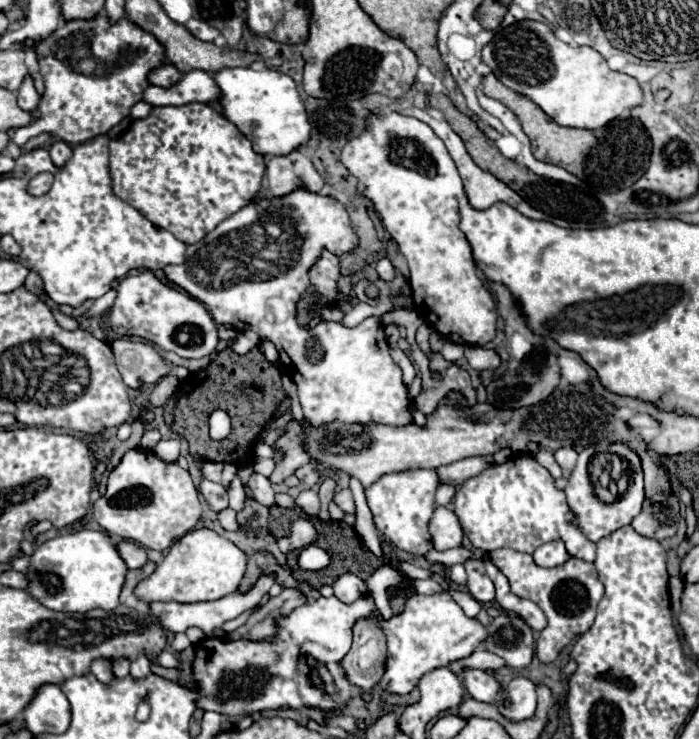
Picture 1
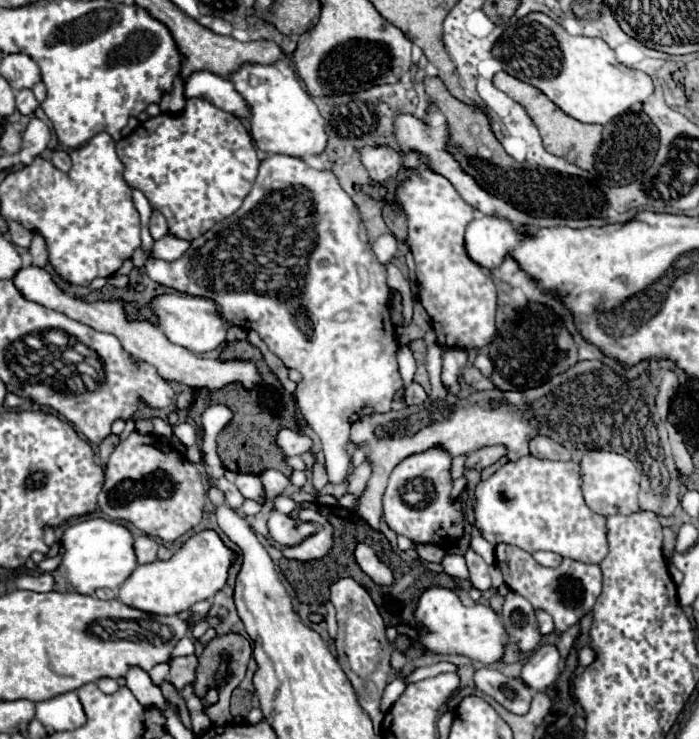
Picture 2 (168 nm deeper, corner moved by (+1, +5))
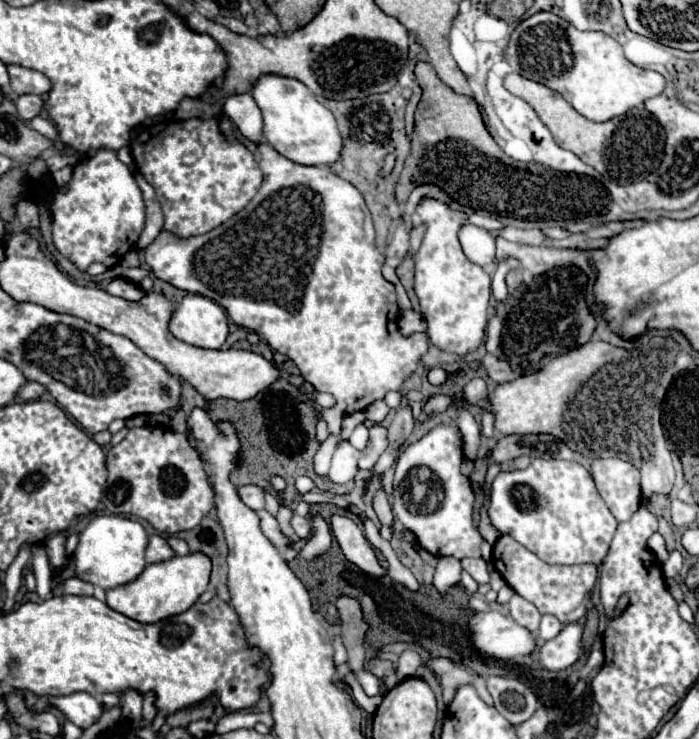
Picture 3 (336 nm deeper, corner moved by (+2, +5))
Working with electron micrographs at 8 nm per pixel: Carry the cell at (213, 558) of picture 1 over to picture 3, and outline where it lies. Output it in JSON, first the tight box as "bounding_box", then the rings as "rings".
{"bounding_box":[106,553,212,623],"rings":[[[190,553],[184,557],[172,557],[162,563],[148,565],[138,579],[132,583],[114,587],[106,591],[106,605],[134,621],[140,623],[158,623],[166,617],[184,613],[190,609],[196,599],[206,591],[208,581],[210,581],[210,569],[212,563],[206,555],[202,553]]]}

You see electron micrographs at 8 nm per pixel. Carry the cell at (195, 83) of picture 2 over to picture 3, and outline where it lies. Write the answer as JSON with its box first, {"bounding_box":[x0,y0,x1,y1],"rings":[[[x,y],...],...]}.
{"bounding_box":[224,93,264,143],"rings":[[[244,93],[240,97],[228,97],[224,111],[226,111],[226,117],[232,119],[232,123],[248,141],[260,143],[264,139],[262,111],[250,93]]]}

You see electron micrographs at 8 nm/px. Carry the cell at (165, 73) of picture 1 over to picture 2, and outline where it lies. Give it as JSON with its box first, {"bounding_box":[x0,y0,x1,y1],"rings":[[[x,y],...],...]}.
{"bounding_box":[159,75,185,113],"rings":[[[181,75],[175,77],[175,81],[173,81],[173,89],[167,91],[167,93],[163,93],[163,99],[161,99],[159,107],[161,107],[163,113],[177,113],[177,111],[181,111],[181,109],[185,107],[183,79],[181,79]]]}

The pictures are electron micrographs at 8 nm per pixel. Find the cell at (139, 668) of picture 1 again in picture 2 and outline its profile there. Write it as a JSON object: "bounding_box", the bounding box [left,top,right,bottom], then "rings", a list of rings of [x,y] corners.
{"bounding_box":[125,667,165,709],"rings":[[[131,667],[125,679],[127,679],[127,687],[133,691],[137,701],[141,701],[141,705],[155,705],[165,709],[165,699],[161,695],[161,689],[151,681],[151,675],[147,671],[139,667]]]}

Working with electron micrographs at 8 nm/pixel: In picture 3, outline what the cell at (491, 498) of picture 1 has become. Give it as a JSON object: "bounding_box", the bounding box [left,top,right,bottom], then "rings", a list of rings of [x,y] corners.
{"bounding_box":[490,459,618,565],"rings":[[[532,459],[528,469],[522,471],[510,471],[494,479],[490,489],[490,521],[492,525],[504,533],[514,537],[518,543],[522,543],[528,551],[538,555],[546,563],[558,563],[558,565],[574,565],[574,563],[594,563],[600,565],[606,557],[612,537],[616,533],[618,521],[606,507],[604,499],[600,497],[592,475],[588,469],[584,469],[580,463],[574,461],[560,461],[560,459]]]}

